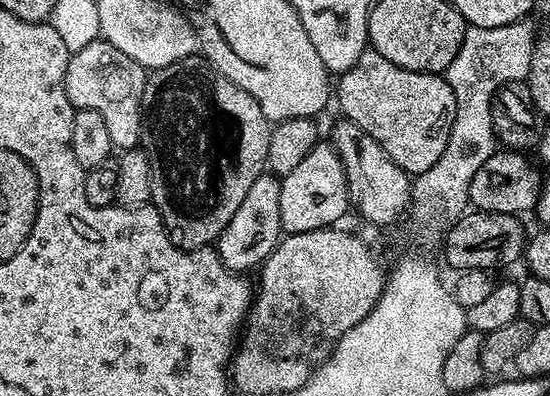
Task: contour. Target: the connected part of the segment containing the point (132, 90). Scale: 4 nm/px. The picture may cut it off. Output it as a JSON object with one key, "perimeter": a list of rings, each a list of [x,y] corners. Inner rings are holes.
{"perimeter":[[[98,37],[89,45],[84,45],[83,49],[70,54],[65,88],[67,89],[67,97],[74,109],[94,111],[99,113],[99,117],[103,117],[103,121],[107,121],[107,133],[111,133],[114,148],[133,149],[141,142],[141,98],[146,78],[146,68],[131,61],[131,57],[127,57],[127,53],[119,53],[119,49],[115,49],[115,45],[111,45]]]}

